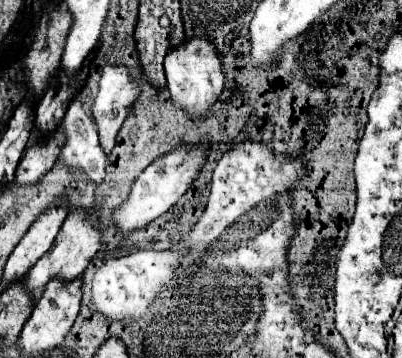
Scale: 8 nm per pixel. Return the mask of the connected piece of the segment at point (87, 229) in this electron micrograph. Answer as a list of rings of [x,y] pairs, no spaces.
[[[70,212],[66,216],[54,244],[50,246],[50,250],[26,274],[24,286],[26,286],[28,296],[32,296],[32,300],[38,300],[42,296],[48,280],[60,278],[60,280],[68,282],[68,280],[78,278],[84,272],[84,268],[88,266],[88,262],[94,258],[98,248],[100,248],[100,234],[98,234],[98,228],[96,228],[96,216],[94,214],[86,216],[84,212]]]

